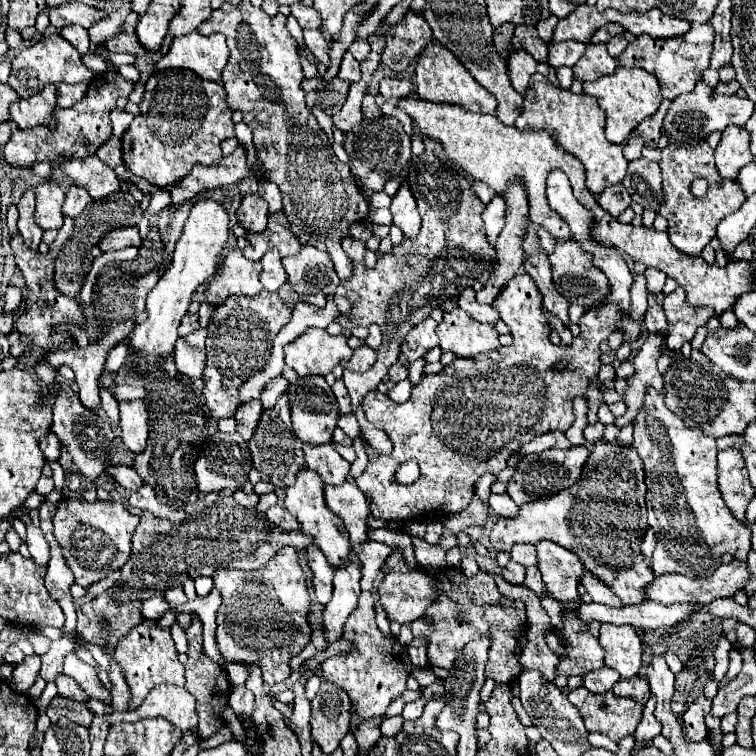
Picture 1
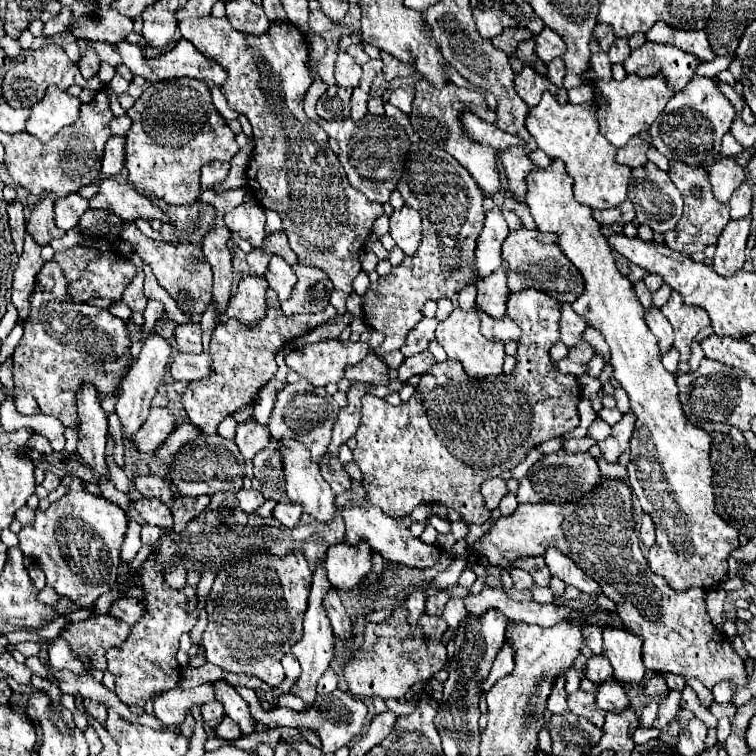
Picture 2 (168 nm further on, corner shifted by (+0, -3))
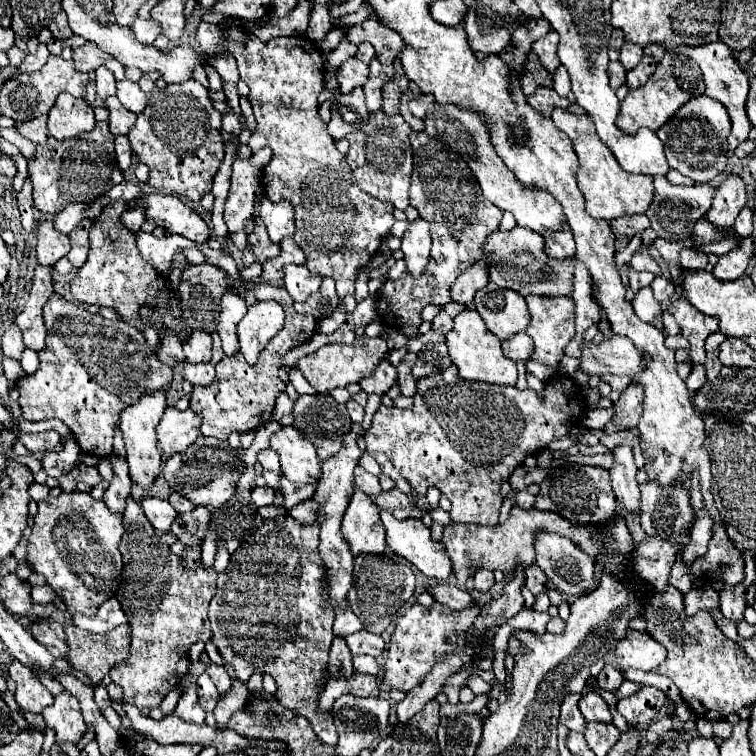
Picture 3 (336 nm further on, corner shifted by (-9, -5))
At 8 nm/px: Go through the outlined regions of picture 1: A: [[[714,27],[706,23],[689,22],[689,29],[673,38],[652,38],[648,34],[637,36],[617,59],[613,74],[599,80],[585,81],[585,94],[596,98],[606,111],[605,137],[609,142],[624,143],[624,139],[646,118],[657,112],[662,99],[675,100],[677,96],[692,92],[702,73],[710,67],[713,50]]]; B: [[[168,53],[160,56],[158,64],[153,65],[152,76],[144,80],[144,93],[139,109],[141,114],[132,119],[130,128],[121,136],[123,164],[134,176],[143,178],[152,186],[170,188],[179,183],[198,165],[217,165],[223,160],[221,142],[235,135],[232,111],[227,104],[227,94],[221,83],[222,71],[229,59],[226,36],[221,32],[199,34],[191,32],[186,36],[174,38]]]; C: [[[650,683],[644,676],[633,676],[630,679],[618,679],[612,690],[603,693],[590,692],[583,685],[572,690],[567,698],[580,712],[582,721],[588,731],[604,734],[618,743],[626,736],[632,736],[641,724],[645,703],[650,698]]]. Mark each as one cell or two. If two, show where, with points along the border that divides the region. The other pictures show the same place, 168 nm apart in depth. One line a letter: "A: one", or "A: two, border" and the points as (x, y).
A: two, border (618, 64), (632, 68), (641, 67), (649, 71), (657, 80), (663, 98)
B: two, border (154, 69), (180, 67), (193, 71), (203, 79), (220, 82)
C: two, border (612, 689), (617, 695), (637, 699), (644, 704)

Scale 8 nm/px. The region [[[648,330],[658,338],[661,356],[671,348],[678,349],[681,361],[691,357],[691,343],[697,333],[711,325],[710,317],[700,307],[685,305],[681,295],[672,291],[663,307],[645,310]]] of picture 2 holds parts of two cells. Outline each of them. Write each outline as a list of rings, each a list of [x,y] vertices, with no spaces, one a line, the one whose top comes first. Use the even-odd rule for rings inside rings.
[[[674,290],[660,312],[670,322],[675,333],[673,348],[680,352],[681,361],[688,362],[691,357],[691,343],[697,333],[711,325],[708,313],[700,307],[685,305],[681,295]]]
[[[654,306],[645,310],[644,320],[648,325],[648,330],[658,338],[661,356],[665,355],[667,350],[673,348],[675,333],[672,325],[664,318],[660,308],[657,309]]]

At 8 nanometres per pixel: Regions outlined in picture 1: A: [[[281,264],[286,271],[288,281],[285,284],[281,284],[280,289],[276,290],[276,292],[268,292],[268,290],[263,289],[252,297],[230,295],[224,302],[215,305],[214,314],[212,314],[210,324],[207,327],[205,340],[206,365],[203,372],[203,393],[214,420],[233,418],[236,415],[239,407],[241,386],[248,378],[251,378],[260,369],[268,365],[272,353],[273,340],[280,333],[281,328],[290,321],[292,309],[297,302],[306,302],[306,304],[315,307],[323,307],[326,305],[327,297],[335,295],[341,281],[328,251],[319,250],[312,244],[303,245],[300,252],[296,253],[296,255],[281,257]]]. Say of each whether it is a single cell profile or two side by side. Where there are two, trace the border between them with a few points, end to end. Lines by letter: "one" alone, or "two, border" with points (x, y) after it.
A: two, border (288, 280), (289, 284), (300, 293), (322, 292), (327, 296)

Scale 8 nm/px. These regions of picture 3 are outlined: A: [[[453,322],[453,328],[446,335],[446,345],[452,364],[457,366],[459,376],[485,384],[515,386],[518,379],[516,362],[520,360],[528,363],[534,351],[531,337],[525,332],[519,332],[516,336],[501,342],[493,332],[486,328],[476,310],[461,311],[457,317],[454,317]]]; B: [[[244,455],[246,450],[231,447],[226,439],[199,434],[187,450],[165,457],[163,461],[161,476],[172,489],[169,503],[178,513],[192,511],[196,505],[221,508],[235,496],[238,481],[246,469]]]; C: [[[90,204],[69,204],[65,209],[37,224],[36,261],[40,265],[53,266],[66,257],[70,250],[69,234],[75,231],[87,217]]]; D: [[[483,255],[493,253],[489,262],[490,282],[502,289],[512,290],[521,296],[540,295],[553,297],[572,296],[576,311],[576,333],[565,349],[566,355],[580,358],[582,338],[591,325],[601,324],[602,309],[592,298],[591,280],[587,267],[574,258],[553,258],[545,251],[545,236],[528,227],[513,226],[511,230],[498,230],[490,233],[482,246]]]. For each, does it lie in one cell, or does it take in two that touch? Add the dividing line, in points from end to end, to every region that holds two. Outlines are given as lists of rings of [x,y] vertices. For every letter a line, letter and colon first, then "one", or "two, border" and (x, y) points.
A: two, border (502, 342), (502, 352), (515, 362)
B: two, border (172, 490), (176, 490), (195, 505)
C: two, border (52, 218), (54, 226), (68, 235)
D: two, border (574, 260), (573, 278), (572, 295)

